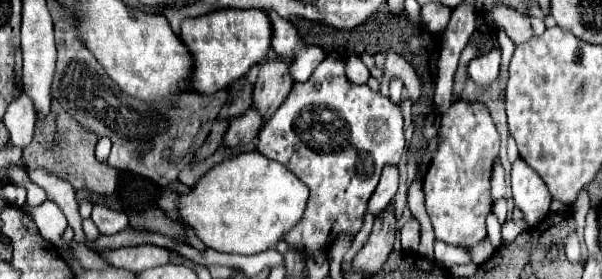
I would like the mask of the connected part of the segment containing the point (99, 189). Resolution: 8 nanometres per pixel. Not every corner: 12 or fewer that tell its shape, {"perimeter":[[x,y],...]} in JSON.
{"perimeter":[[55,99],[23,149],[45,169],[97,195],[113,195],[117,169],[97,161],[97,135]]}

